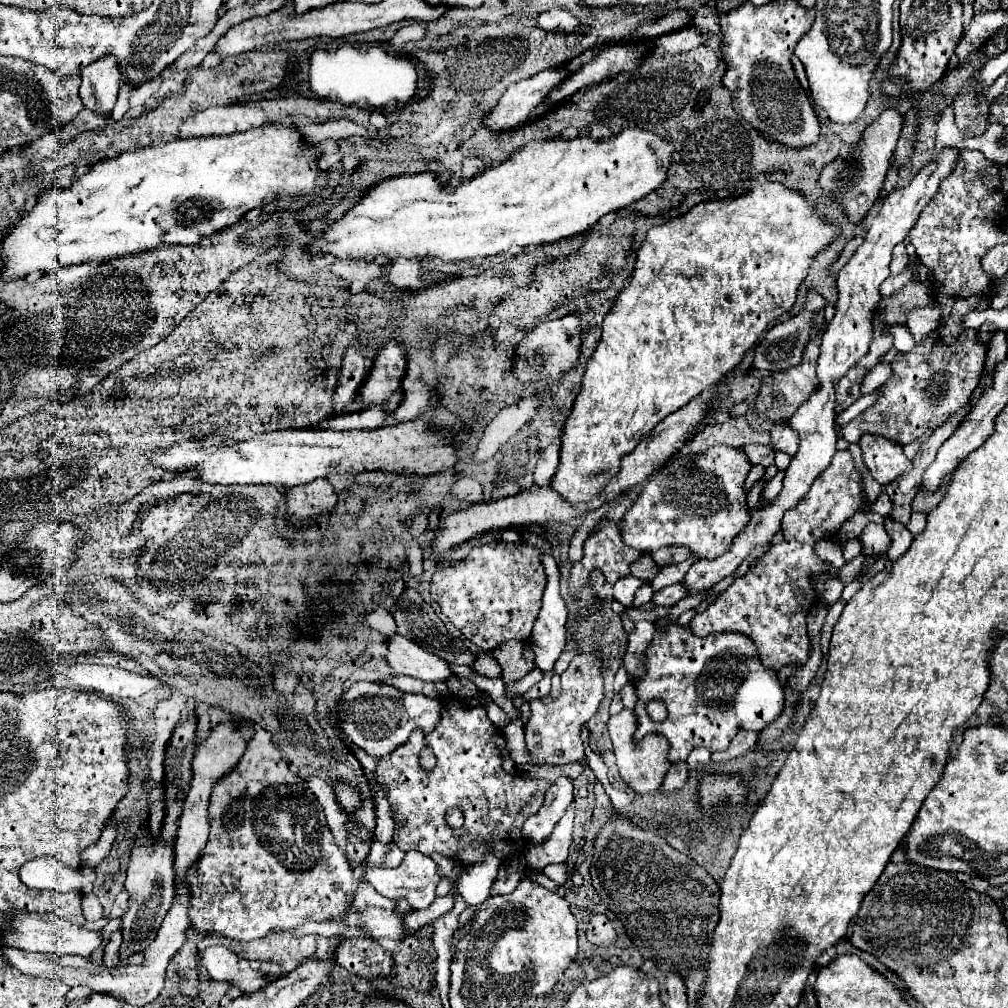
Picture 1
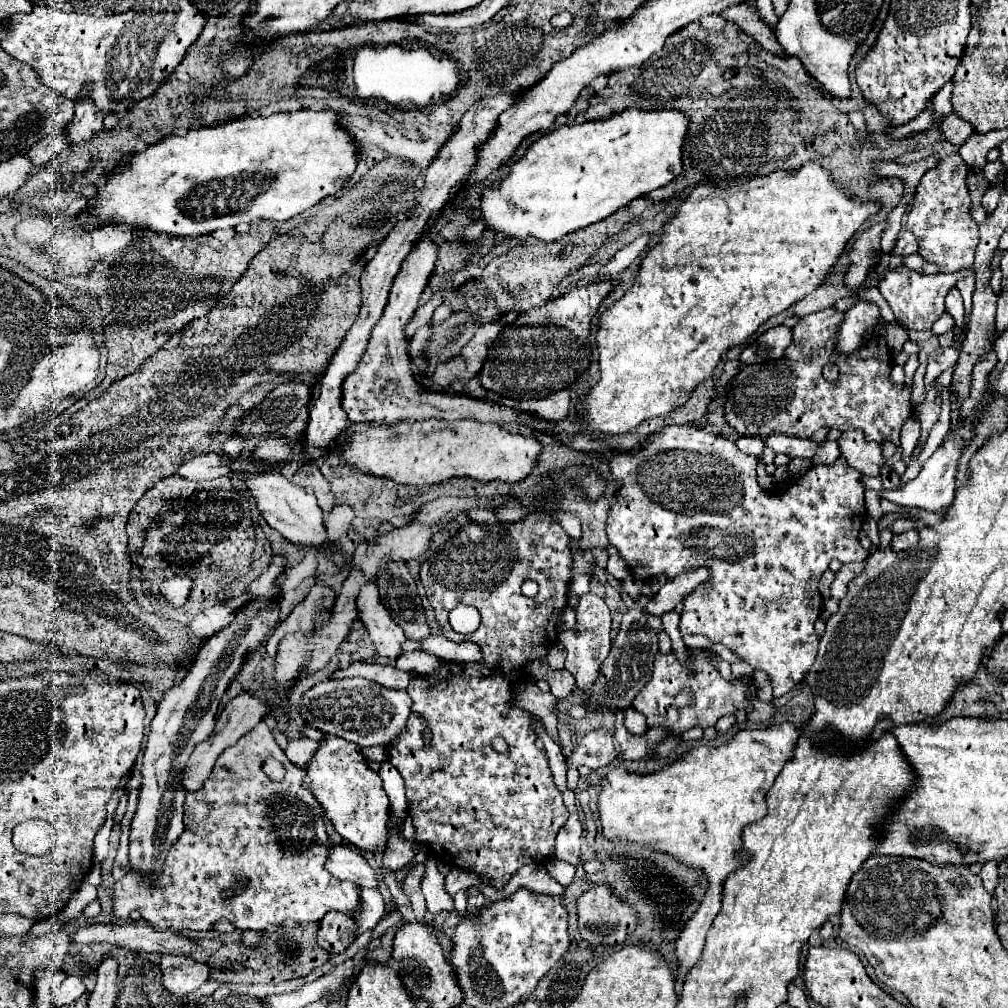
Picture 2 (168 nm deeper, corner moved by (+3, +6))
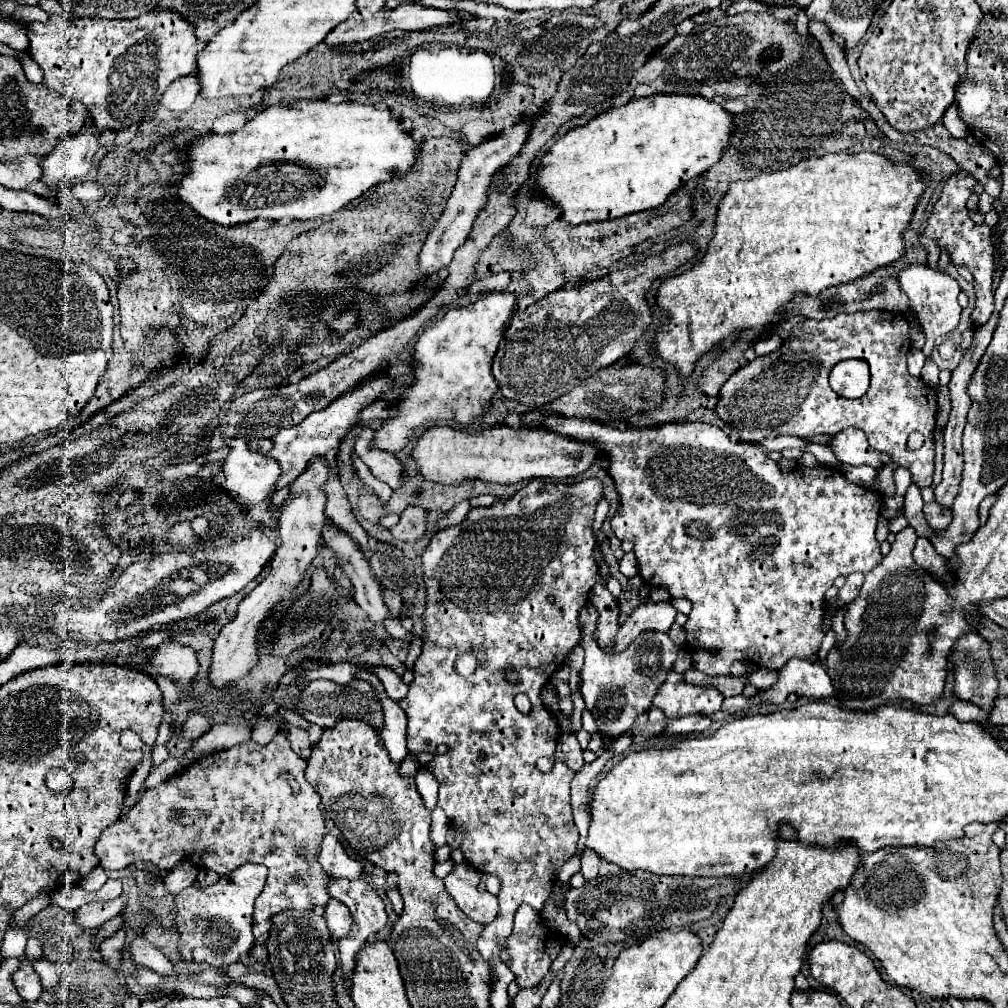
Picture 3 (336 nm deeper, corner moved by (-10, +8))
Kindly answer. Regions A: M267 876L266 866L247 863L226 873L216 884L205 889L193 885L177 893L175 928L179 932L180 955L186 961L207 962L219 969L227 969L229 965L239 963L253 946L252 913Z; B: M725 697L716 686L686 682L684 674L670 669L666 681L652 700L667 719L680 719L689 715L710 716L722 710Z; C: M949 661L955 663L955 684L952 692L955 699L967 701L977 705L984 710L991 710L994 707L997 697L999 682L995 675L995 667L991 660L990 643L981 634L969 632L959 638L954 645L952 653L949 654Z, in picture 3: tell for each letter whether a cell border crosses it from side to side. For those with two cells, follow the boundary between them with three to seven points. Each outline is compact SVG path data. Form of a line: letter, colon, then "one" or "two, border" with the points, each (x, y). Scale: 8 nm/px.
A: one
B: one
C: one

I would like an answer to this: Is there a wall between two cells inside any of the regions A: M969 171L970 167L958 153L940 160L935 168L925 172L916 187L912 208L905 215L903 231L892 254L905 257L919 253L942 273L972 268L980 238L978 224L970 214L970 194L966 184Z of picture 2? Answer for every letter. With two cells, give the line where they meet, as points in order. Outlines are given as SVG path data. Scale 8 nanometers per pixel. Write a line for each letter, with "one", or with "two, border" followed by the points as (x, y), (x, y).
A: two, border (903, 230), (907, 229), (916, 238), (918, 252)

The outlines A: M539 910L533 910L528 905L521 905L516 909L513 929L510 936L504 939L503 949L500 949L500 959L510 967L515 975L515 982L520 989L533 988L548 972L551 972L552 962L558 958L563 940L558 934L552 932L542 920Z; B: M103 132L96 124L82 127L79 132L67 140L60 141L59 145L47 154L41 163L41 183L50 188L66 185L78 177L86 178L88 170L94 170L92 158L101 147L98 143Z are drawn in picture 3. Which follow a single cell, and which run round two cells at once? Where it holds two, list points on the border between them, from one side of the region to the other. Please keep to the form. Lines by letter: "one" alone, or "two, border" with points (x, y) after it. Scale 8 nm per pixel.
A: one
B: one

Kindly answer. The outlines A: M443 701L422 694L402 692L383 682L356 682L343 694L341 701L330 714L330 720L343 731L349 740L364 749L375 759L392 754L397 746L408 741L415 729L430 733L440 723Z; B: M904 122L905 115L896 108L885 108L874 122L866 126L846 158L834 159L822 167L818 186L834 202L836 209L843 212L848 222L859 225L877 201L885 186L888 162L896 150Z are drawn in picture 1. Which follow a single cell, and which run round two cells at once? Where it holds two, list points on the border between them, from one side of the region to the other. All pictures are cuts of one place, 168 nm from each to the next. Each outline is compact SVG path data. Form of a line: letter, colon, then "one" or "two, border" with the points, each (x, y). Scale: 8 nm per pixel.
A: one
B: one

